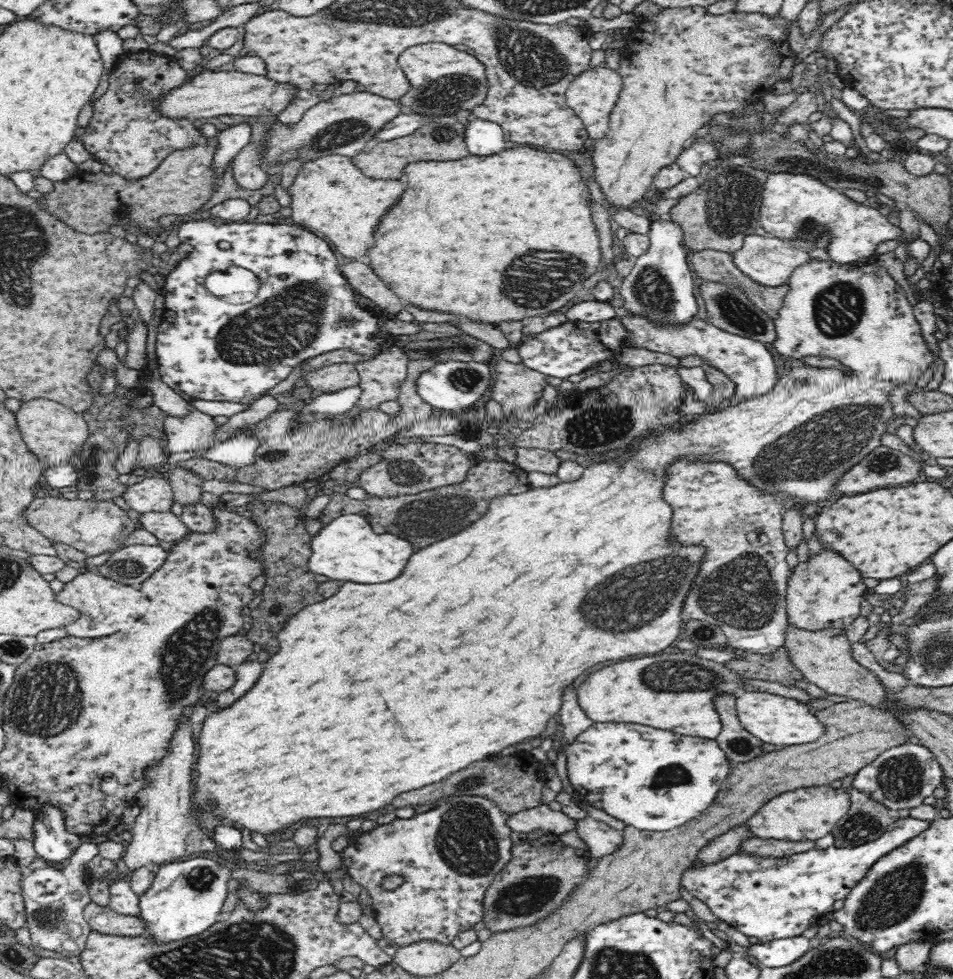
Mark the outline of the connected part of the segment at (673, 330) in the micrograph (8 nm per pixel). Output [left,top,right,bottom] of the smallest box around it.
[615,309,778,400]

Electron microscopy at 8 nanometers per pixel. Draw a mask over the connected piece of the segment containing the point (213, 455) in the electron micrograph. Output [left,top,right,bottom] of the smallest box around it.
[199,431,258,470]

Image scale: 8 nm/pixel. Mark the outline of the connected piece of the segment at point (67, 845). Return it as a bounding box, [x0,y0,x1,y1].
[33,804,111,864]

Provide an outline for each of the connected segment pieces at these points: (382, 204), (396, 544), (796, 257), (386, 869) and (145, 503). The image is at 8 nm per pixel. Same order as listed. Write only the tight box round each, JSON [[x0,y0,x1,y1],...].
[[289,154,403,260],[307,514,413,584],[732,234,810,286],[341,796,513,947],[122,474,175,513]]

